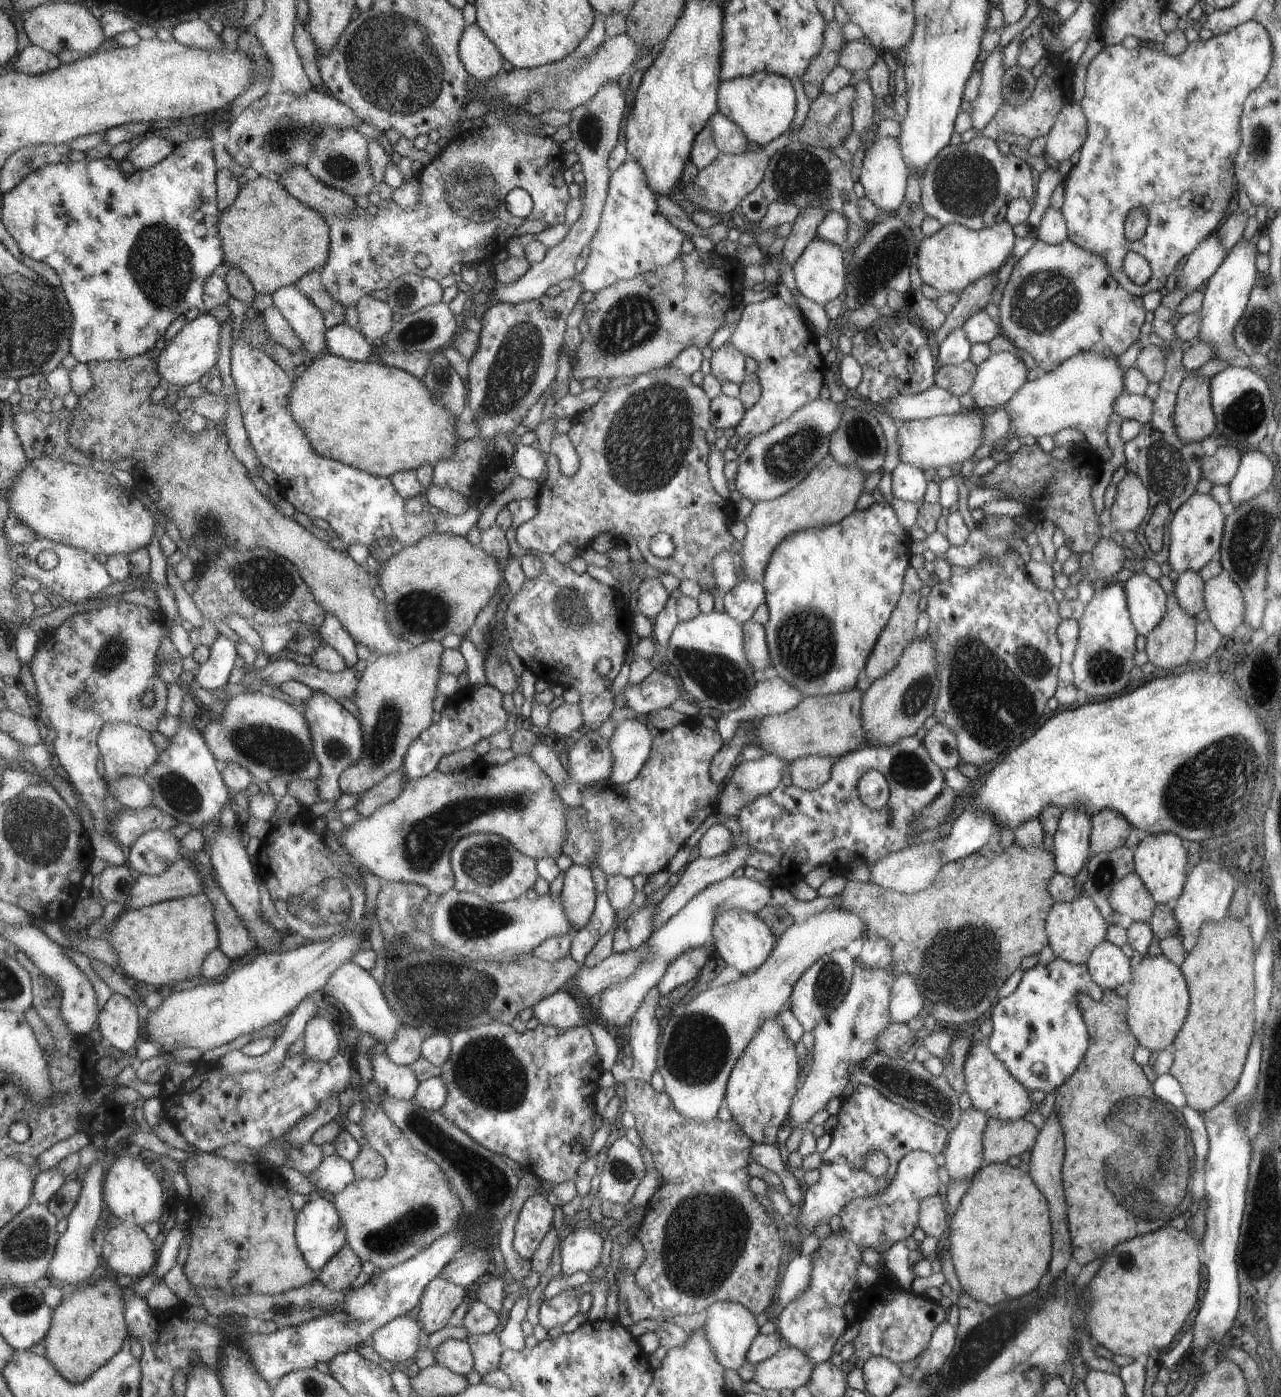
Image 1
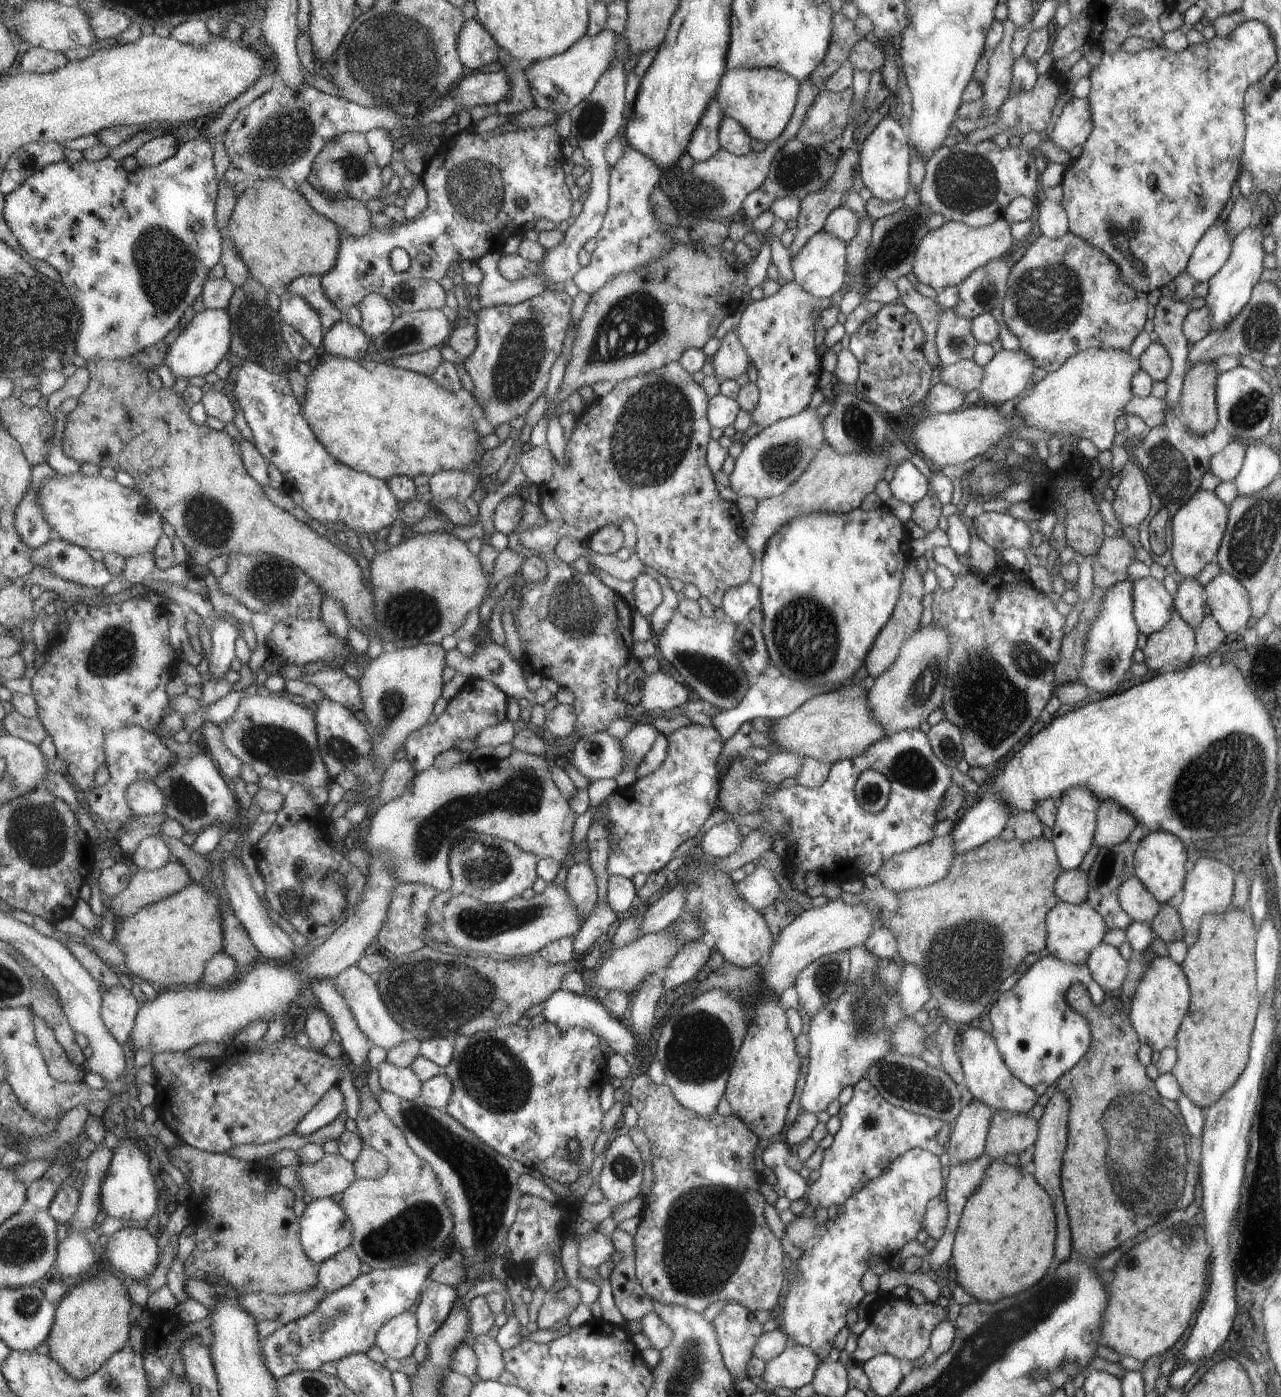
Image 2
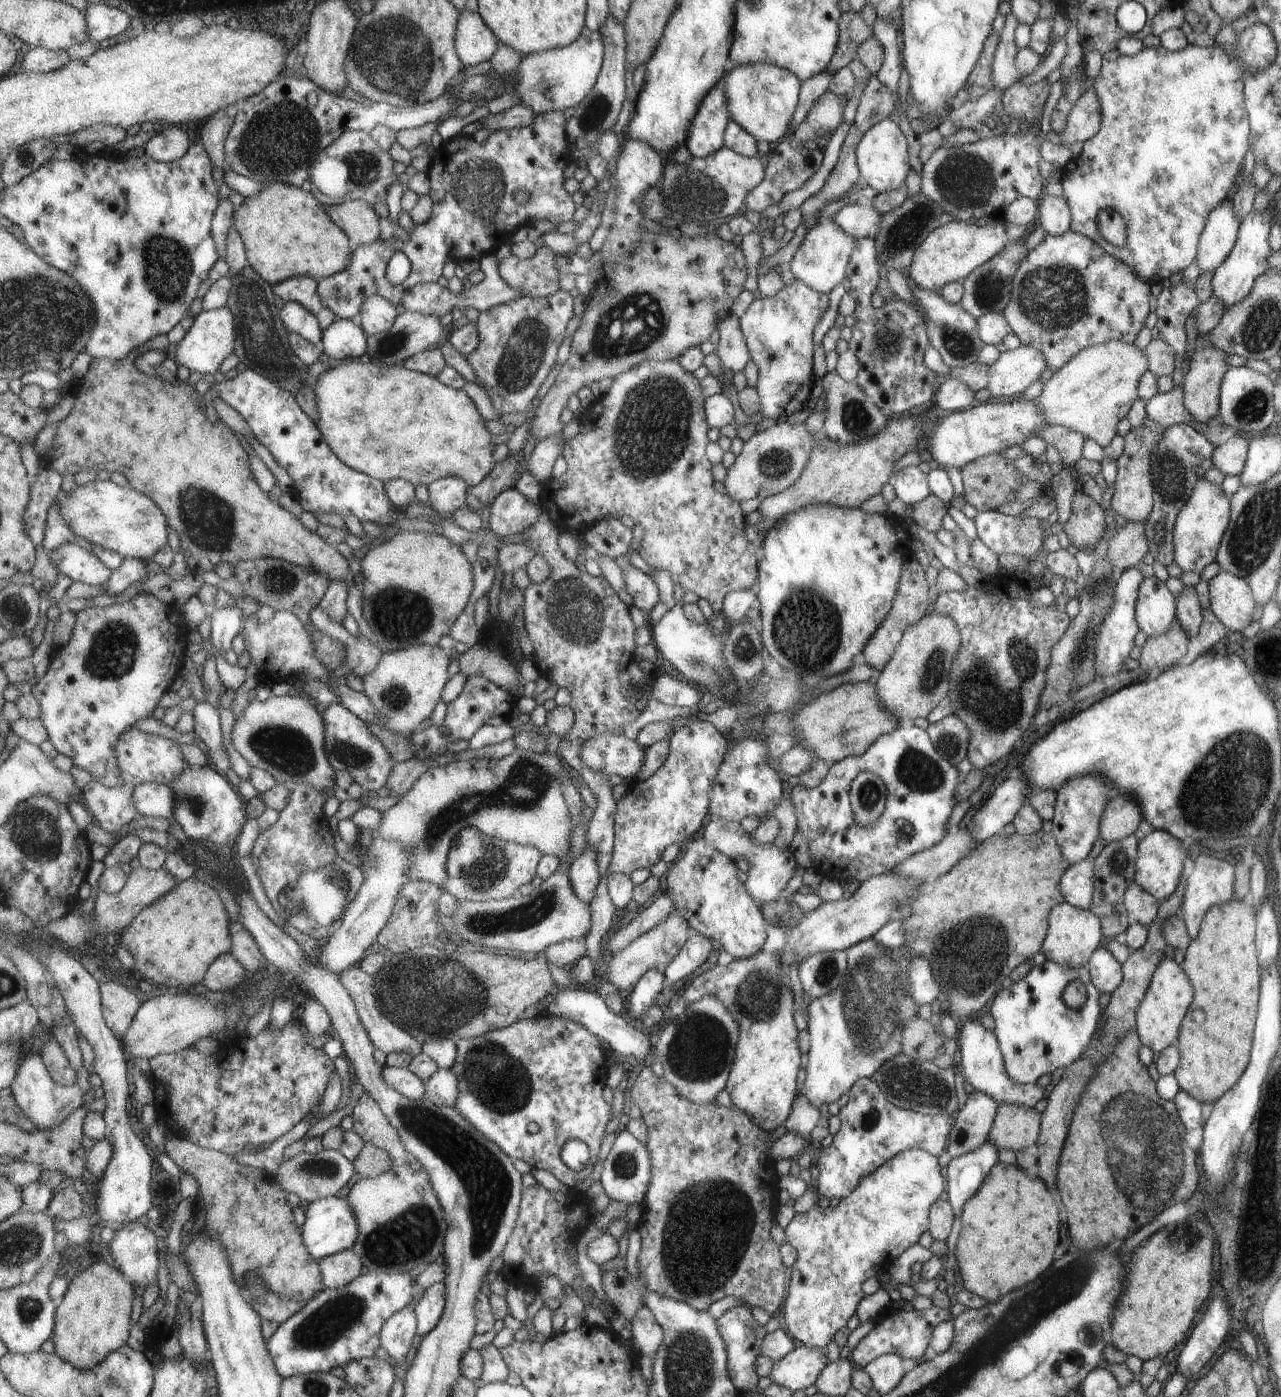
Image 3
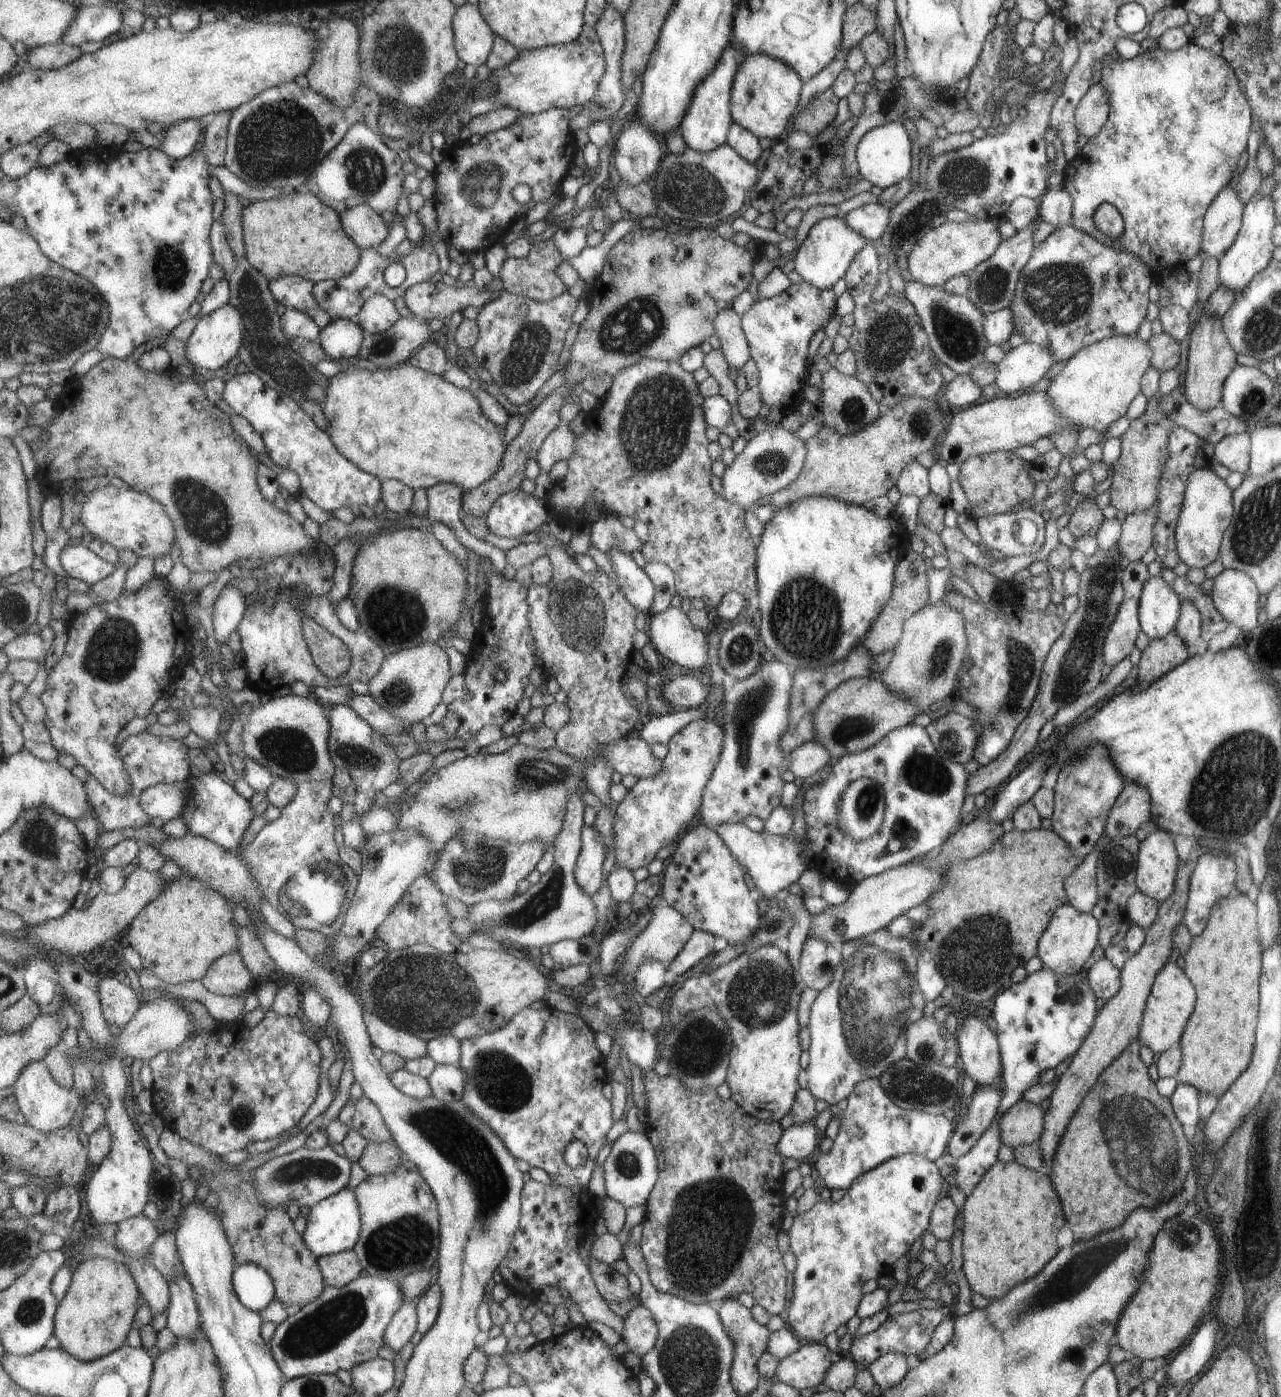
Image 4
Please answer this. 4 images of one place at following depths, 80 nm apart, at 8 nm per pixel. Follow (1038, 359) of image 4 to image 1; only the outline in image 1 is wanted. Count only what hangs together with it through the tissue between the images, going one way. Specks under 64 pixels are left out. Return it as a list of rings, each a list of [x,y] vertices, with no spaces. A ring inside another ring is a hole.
[[[1001,351],[990,354],[983,362],[976,365],[975,376],[968,390],[971,398],[973,398],[973,406],[977,406],[977,408],[987,412],[1002,406],[1027,381],[1025,378],[1027,372],[1025,358],[1019,357],[1015,353]]]

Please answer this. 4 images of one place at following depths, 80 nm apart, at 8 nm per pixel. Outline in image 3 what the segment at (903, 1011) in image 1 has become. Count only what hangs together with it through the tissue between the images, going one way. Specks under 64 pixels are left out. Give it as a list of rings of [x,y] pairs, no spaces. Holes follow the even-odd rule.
[[[922,956],[912,957],[908,975],[910,995],[914,1003],[931,1003],[933,998],[939,996],[938,982],[934,977],[929,960]]]

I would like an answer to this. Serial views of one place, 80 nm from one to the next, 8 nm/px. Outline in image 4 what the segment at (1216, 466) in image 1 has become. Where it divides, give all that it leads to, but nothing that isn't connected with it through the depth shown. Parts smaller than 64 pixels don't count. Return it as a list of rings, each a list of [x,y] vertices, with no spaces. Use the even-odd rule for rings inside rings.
[[[1245,430],[1225,435],[1213,445],[1211,462],[1217,462],[1228,470],[1244,473],[1250,463],[1251,437]]]

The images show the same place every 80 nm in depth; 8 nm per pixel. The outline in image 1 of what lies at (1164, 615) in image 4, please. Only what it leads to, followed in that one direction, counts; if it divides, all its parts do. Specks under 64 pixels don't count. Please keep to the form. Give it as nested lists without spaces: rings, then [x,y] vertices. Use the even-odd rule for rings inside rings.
[[[1146,573],[1135,574],[1128,580],[1121,582],[1126,592],[1126,600],[1128,604],[1128,612],[1133,626],[1137,629],[1138,635],[1144,637],[1159,624],[1166,612],[1166,592],[1160,585],[1159,581],[1149,578]]]

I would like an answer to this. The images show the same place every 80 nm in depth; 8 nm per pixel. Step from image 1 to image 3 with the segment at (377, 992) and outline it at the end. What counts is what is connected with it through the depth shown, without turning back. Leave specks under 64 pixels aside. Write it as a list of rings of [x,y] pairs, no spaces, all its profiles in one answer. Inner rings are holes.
[[[357,965],[344,970],[341,977],[345,988],[351,993],[356,1002],[362,1023],[365,1025],[376,1048],[387,1055],[393,1051],[405,1051],[413,1056],[423,1052],[423,1045],[412,1034],[401,1028],[401,1025],[389,1020],[389,1017],[385,1016],[385,1013],[381,1010],[374,991],[374,975],[367,974]]]

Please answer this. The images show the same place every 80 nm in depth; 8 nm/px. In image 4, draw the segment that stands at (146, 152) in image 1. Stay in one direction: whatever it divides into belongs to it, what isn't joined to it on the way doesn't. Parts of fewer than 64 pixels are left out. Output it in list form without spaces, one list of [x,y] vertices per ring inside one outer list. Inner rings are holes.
[[[187,119],[172,125],[163,138],[159,140],[159,151],[174,159],[189,156],[195,149],[199,149],[203,140],[203,122],[200,119]]]

